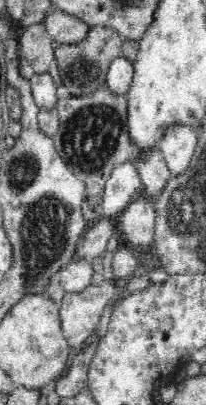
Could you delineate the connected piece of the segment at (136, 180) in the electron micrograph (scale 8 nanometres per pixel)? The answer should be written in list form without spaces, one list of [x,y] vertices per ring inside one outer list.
[[[134,159],[114,167],[105,183],[102,212],[116,217],[142,189],[143,183]]]

